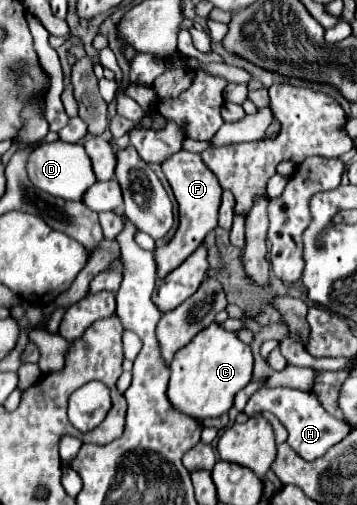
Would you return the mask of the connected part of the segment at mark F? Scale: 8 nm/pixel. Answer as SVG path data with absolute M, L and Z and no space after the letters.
M180 150L178 154L170 156L164 164L162 170L172 186L172 192L178 200L178 214L180 214L180 226L174 234L174 238L170 240L170 244L166 244L164 248L156 248L156 262L158 262L158 276L166 276L170 274L174 268L178 268L192 252L196 252L196 248L202 244L204 236L214 230L218 226L218 206L220 206L220 194L222 188L218 184L218 178L214 176L214 172L204 164L204 160L200 158L200 154L196 152L188 152L188 150Z

